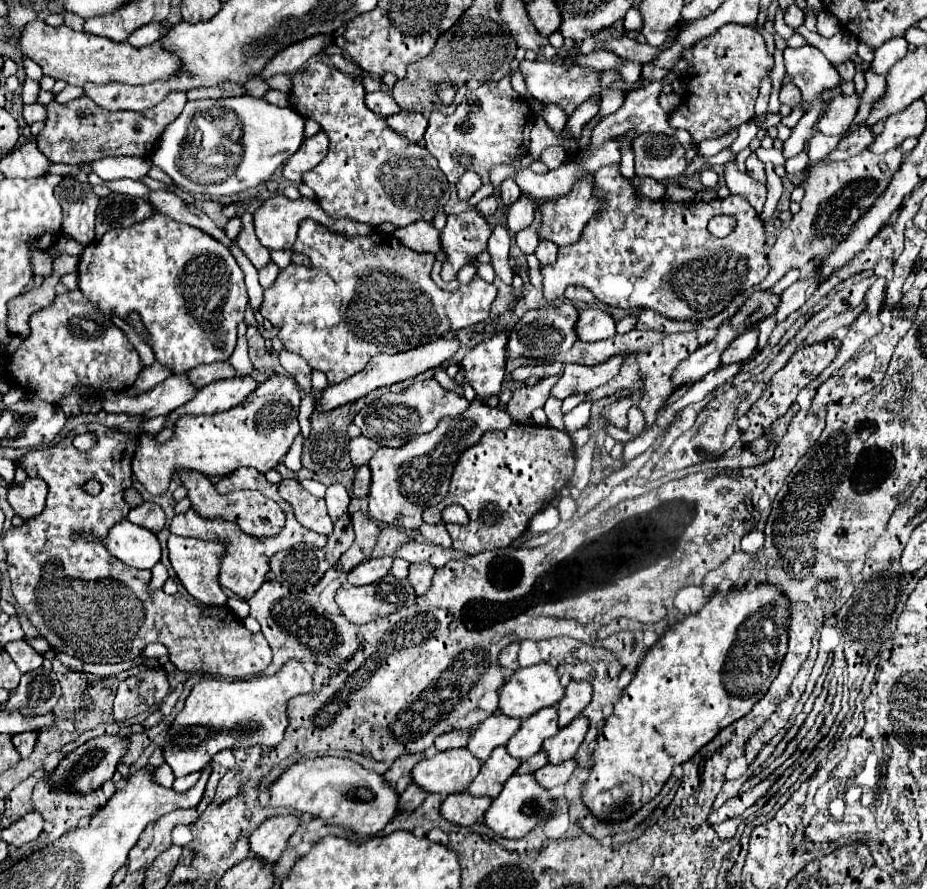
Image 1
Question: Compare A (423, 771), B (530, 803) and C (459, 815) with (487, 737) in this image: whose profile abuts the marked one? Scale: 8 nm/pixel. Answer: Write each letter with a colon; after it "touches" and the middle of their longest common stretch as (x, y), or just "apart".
A: touches (472, 756)
B: apart
C: apart

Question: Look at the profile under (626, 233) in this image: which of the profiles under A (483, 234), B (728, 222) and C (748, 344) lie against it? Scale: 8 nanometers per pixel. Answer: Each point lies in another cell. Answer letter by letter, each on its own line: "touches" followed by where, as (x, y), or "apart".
A: apart
B: touches (714, 216)
C: apart

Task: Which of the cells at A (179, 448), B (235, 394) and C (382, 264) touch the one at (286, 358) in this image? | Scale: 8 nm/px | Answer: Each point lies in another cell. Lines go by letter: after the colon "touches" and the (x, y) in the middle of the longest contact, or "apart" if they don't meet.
A: touches (296, 383)
B: apart
C: touches (300, 357)

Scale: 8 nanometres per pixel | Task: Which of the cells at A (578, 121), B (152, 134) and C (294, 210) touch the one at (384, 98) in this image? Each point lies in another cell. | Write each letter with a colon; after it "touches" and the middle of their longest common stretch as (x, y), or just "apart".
A: apart
B: apart
C: apart

